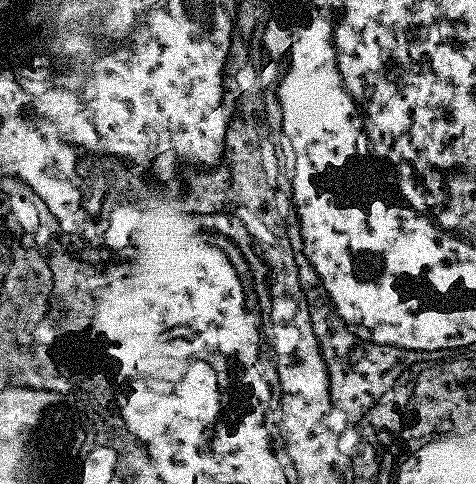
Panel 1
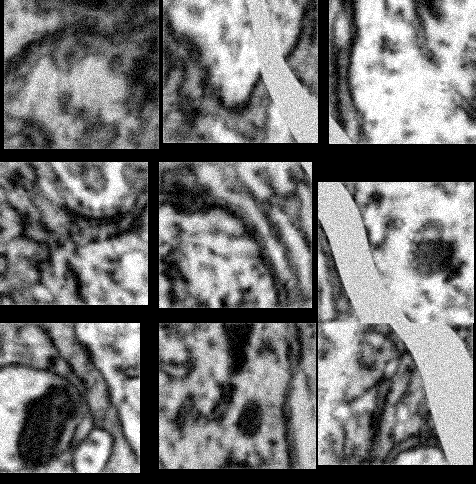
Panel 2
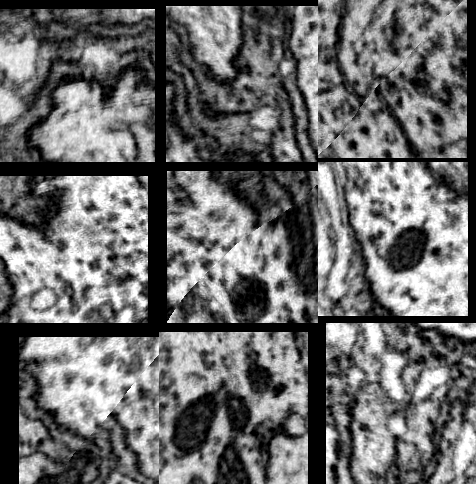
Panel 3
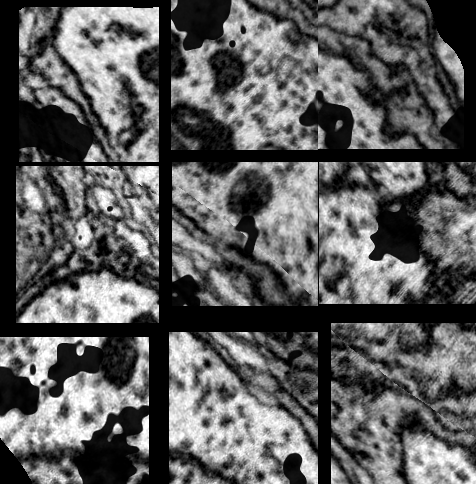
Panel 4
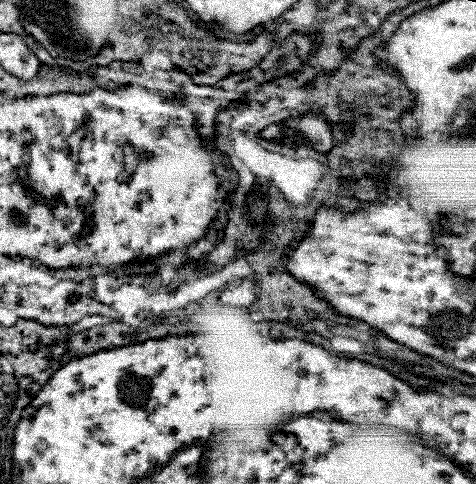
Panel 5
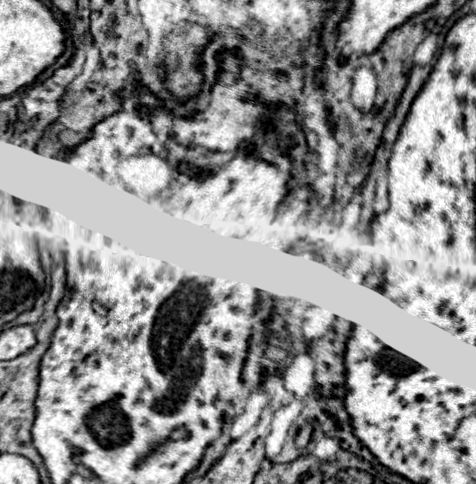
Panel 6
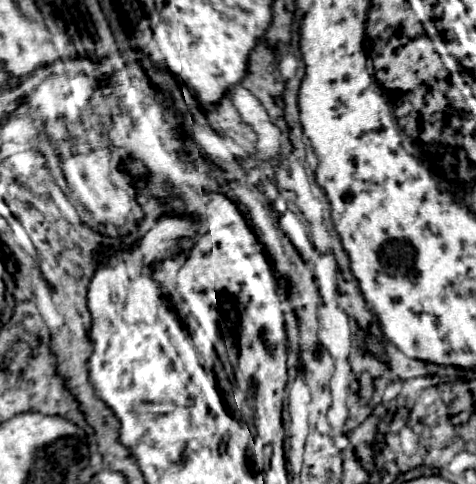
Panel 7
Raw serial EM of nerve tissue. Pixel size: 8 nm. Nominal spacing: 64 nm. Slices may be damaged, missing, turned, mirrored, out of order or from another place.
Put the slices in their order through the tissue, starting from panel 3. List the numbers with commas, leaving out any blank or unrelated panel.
3, 4, 6, 7, 2, 5, 1

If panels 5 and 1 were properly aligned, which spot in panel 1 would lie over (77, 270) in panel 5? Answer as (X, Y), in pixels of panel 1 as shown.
(272, 364)

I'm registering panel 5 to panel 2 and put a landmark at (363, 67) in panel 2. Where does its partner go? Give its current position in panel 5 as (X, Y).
(302, 354)

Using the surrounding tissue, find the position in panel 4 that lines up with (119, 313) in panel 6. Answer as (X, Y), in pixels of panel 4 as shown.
(252, 90)

